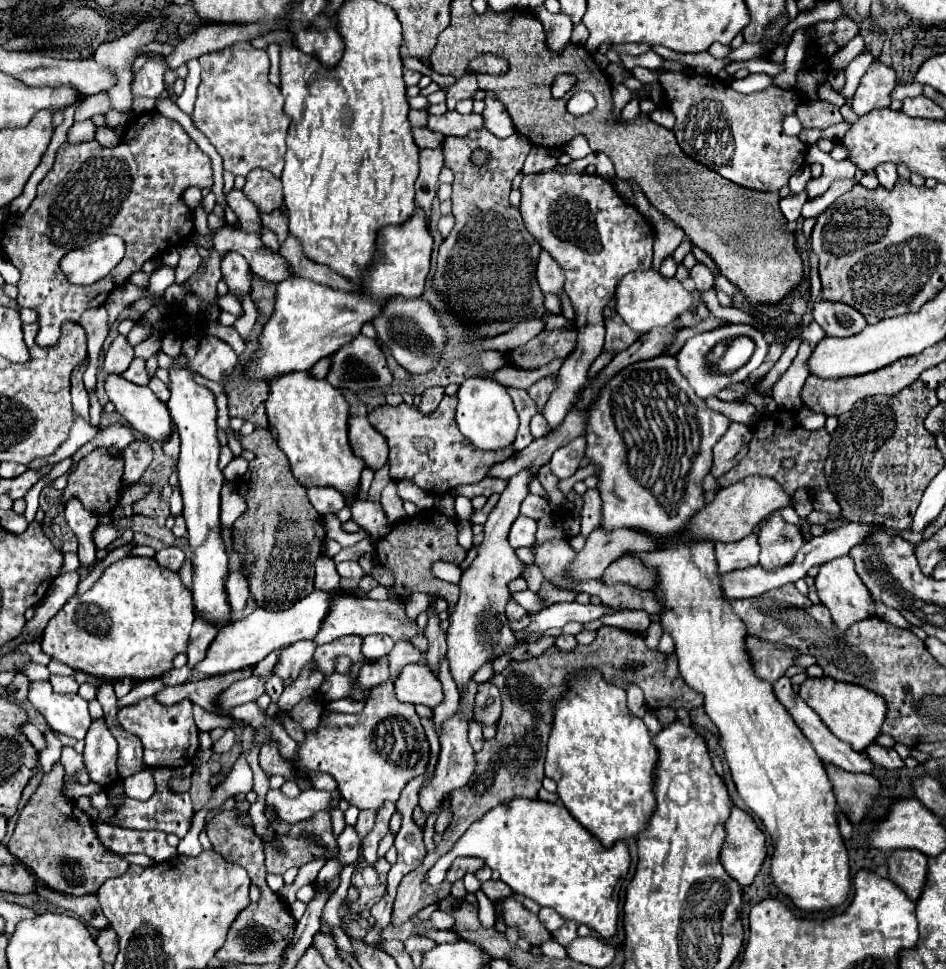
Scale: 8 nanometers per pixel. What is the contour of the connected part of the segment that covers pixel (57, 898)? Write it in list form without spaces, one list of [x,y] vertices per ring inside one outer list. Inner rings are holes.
[[[35,880],[35,894],[43,896],[45,900],[49,900],[55,906],[61,906],[73,914],[77,914],[87,926],[93,926],[97,930],[105,928],[109,922],[105,920],[99,900],[95,894],[83,894],[83,896],[69,896],[63,892],[53,892],[51,888],[45,888],[43,882]]]

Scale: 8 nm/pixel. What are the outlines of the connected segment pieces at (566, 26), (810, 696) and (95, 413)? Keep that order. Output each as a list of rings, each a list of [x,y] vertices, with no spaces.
[[[537,6],[537,12],[535,12],[537,20],[543,24],[545,29],[545,36],[547,36],[547,48],[551,52],[559,52],[563,50],[571,40],[571,33],[573,30],[573,24],[569,20],[569,16],[565,14],[551,14],[541,6]]]
[[[821,676],[821,678],[807,678],[799,688],[799,696],[819,714],[823,724],[839,740],[851,744],[853,750],[863,752],[867,748],[867,744],[879,736],[887,708],[885,708],[885,700],[881,700],[881,696],[869,692],[867,688],[855,686],[855,684],[845,684],[845,682],[833,680],[829,676]]]
[[[95,390],[89,394],[89,400],[91,400],[91,424],[95,428],[99,428],[99,414],[103,412],[103,406],[99,404],[99,398],[97,398]]]

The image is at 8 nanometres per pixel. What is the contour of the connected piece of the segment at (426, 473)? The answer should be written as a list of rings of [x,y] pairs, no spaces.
[[[445,394],[441,404],[431,414],[421,414],[415,404],[409,406],[405,402],[401,402],[399,406],[381,404],[373,412],[369,412],[367,420],[371,422],[371,426],[377,428],[389,440],[389,448],[393,452],[393,464],[391,464],[393,480],[407,478],[413,484],[417,484],[421,490],[439,496],[459,484],[475,484],[483,480],[491,464],[503,462],[515,454],[511,446],[497,452],[477,450],[459,432],[455,424],[455,406],[457,406],[457,396]]]

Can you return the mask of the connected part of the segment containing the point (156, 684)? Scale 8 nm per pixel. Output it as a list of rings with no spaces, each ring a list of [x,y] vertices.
[[[145,680],[145,682],[137,682],[135,688],[133,688],[127,696],[123,696],[123,698],[119,700],[119,708],[121,708],[121,706],[133,704],[133,702],[135,702],[137,698],[141,698],[141,696],[153,696],[153,694],[161,692],[163,688],[165,688],[163,680]]]

